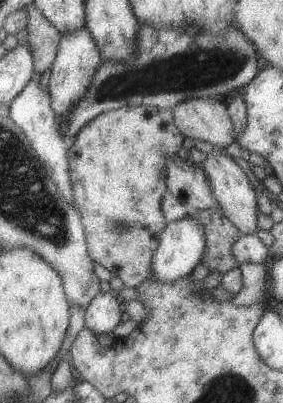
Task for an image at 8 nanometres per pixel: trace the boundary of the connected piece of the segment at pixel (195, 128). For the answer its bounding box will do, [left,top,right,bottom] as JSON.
[172,99,236,151]

